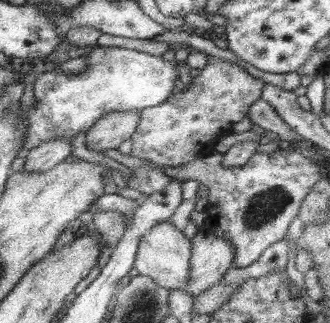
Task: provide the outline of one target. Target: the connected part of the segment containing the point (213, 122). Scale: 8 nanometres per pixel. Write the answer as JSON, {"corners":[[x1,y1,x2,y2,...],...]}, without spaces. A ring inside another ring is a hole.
{"corners":[[215,57,211,58,209,64,200,72,192,79,191,84,185,85,183,92,175,91,172,98,163,105,139,110,139,121,134,134,130,137,133,141,131,155,154,166,173,168,185,166,197,158,204,157,214,151,214,144,219,135,229,131,235,123,239,123,247,115,251,103,255,103,261,97,265,87,263,81,255,79,247,71]]}

